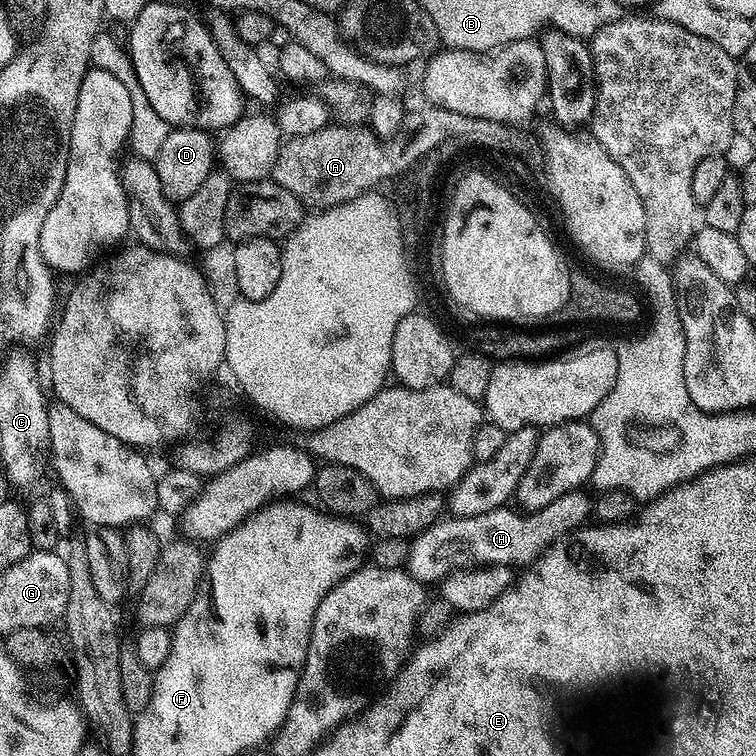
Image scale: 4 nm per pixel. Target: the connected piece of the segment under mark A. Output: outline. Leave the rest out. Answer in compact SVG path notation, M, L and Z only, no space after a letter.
M339 122L329 123L327 128L314 130L314 134L302 134L285 139L272 167L271 179L278 186L290 190L305 209L315 210L321 204L333 204L372 184L394 170L398 163L395 153L384 152L375 140L365 132L355 132Z

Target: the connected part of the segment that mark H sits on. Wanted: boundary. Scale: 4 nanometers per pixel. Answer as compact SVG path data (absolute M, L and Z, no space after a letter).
M584 490L567 492L562 498L554 498L550 506L542 506L533 512L505 506L477 516L442 518L434 526L411 537L406 571L420 584L436 586L454 572L489 568L491 564L513 570L527 569L549 546L575 533L587 521L584 519L593 515L594 500L586 493Z

